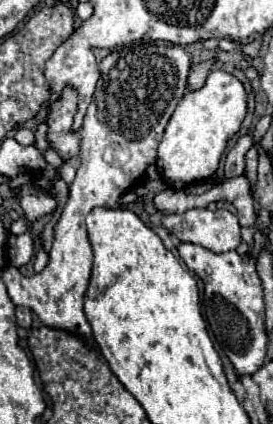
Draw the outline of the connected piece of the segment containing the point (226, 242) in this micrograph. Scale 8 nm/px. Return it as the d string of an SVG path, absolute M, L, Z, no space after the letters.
M187 210L183 214L165 214L161 224L181 242L199 244L211 252L235 250L241 242L237 216L229 210Z

